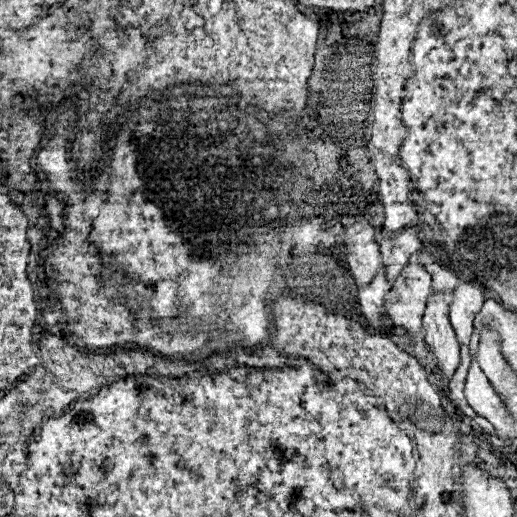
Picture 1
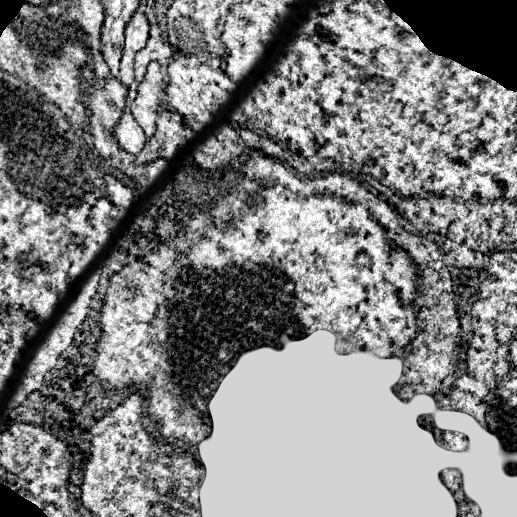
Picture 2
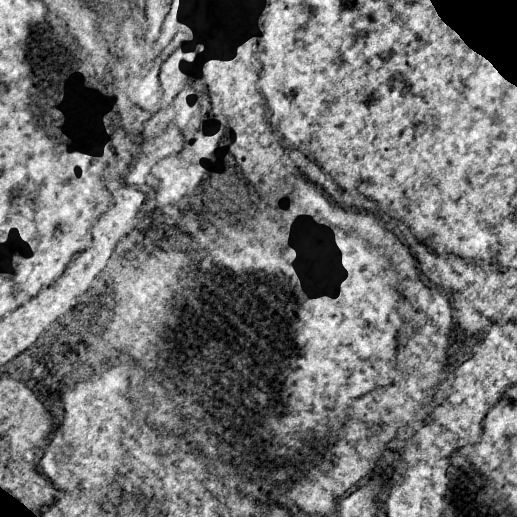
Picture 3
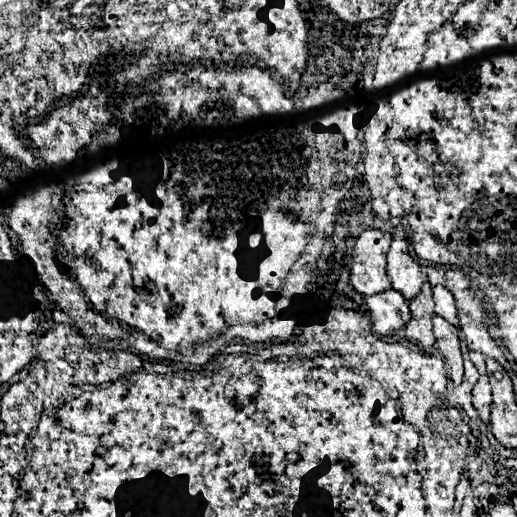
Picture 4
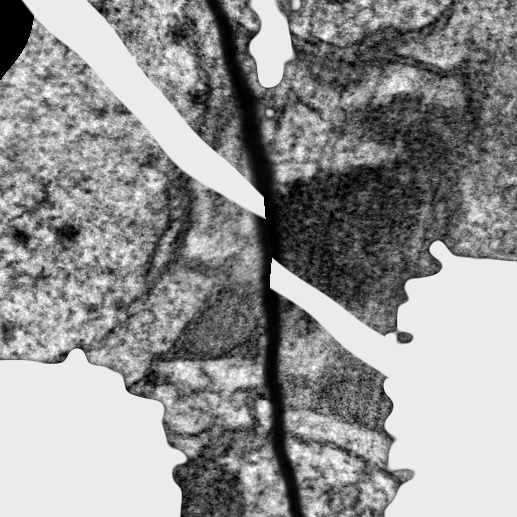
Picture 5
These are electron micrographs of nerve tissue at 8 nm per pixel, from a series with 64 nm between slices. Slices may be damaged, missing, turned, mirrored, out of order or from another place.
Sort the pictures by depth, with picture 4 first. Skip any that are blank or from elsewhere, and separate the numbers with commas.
4, 2, 3, 5, 1

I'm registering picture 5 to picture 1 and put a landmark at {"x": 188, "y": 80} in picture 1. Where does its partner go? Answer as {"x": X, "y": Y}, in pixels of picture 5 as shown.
{"x": 449, "y": 223}

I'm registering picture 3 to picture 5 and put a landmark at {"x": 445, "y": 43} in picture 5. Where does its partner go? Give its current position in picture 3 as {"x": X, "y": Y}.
{"x": 363, "y": 515}

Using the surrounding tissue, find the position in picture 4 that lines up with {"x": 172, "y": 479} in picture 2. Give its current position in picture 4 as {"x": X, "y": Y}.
{"x": 223, "y": 36}

